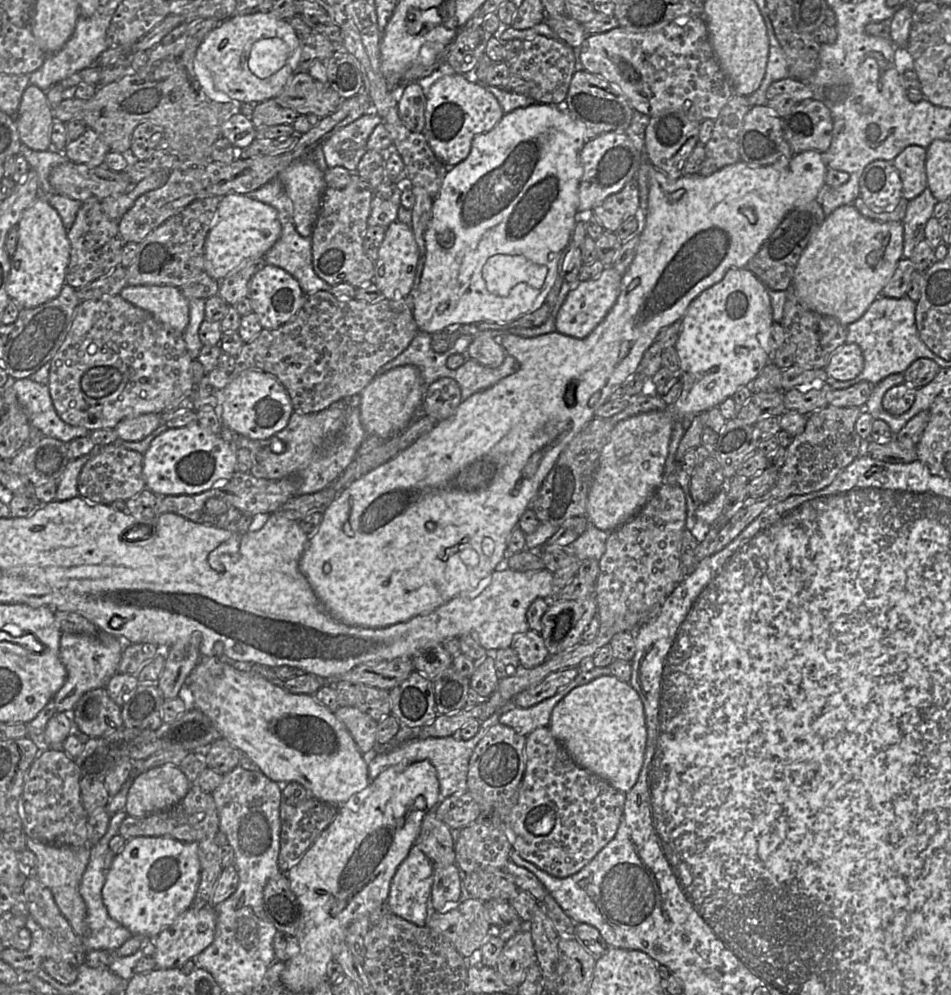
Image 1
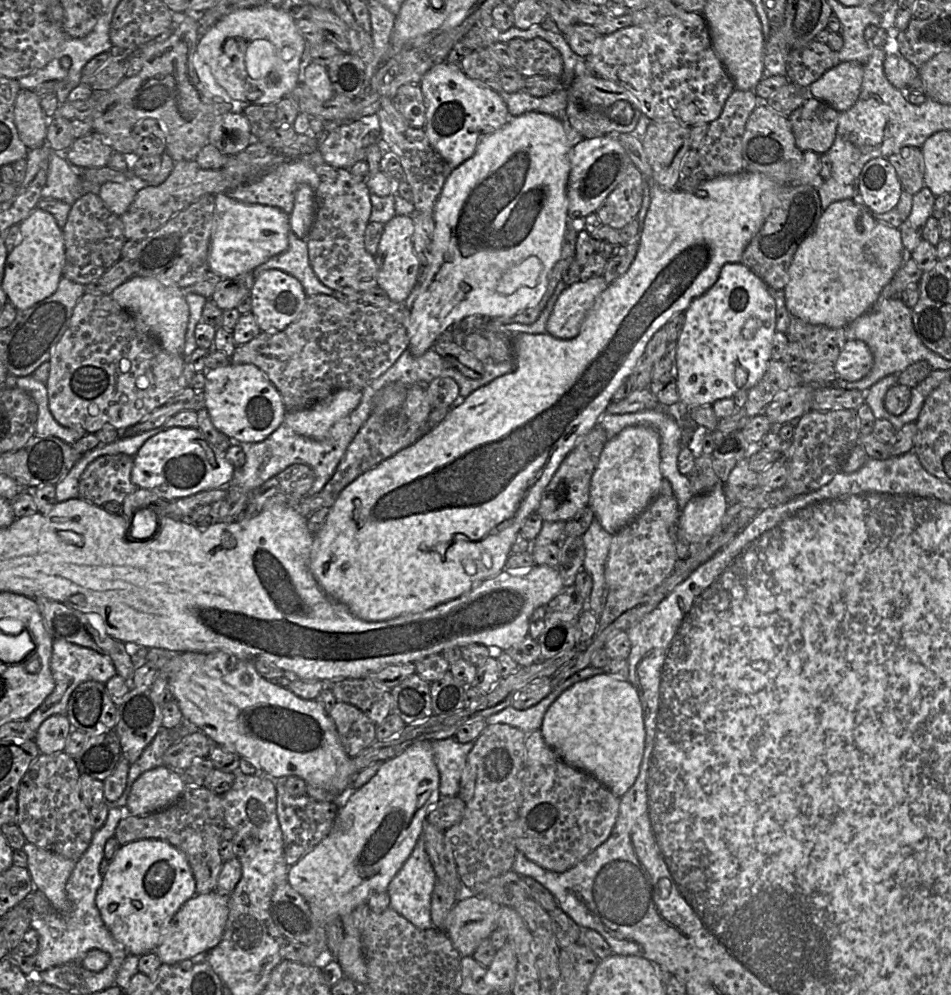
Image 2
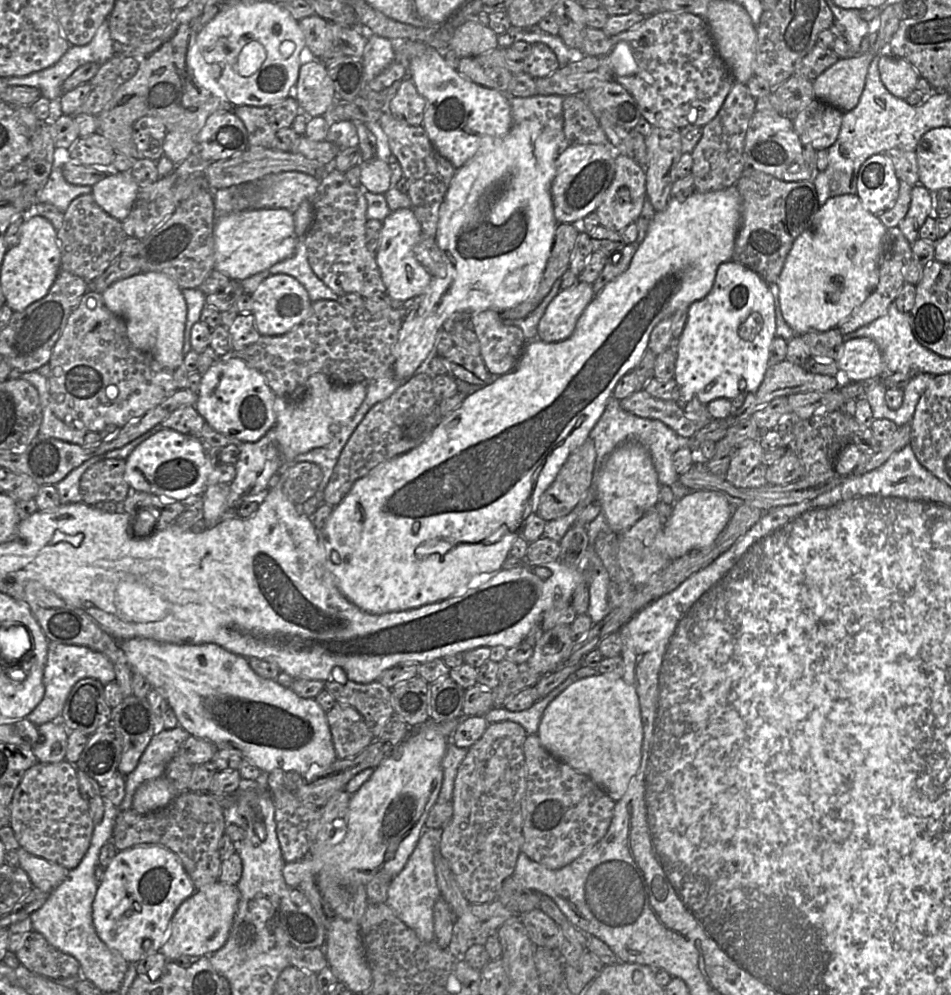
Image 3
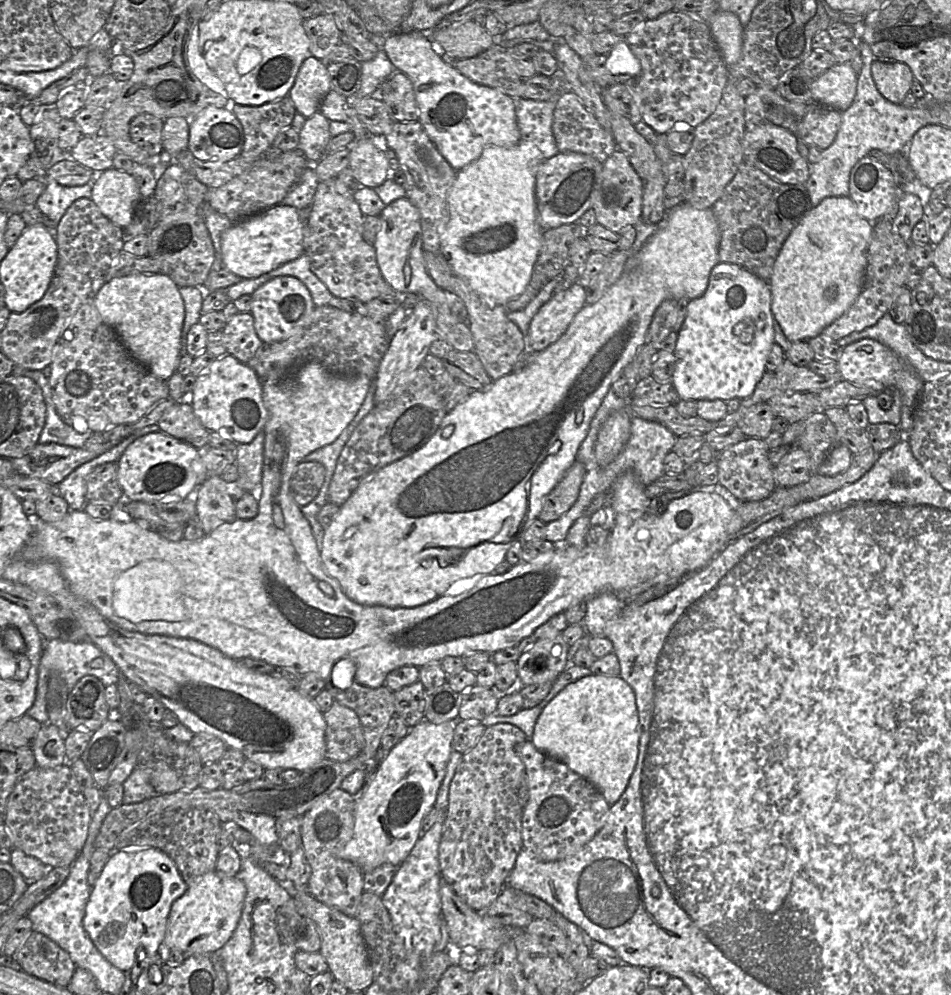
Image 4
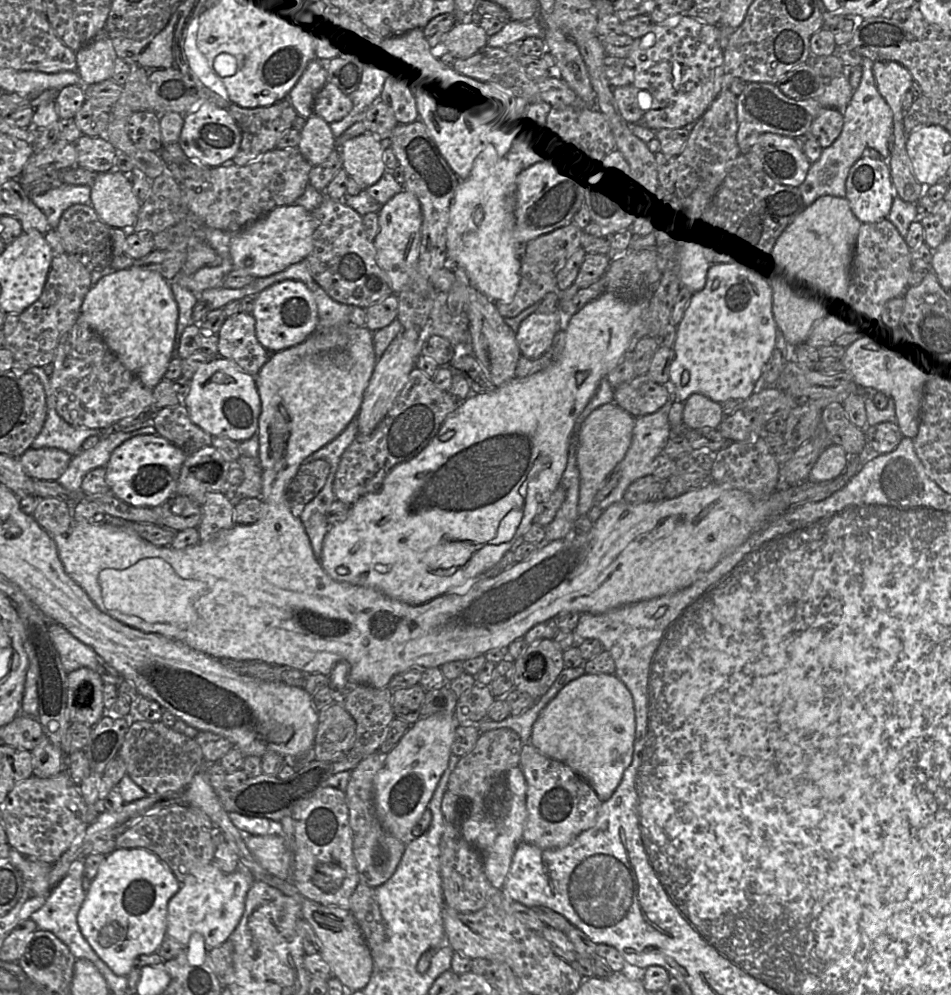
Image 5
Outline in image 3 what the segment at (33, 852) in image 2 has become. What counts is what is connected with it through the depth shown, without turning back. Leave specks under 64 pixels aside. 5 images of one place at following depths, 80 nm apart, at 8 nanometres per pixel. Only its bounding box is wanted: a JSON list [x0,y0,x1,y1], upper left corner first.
[17,848,67,893]

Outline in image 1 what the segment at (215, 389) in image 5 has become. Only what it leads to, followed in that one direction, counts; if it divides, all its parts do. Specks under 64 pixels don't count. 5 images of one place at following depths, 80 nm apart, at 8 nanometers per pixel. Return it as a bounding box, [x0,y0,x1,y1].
[207,366,293,440]

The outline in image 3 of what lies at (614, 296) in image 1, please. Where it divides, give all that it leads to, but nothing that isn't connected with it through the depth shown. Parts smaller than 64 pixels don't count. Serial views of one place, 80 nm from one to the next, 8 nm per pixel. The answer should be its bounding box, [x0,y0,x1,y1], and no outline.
[537,282,595,343]

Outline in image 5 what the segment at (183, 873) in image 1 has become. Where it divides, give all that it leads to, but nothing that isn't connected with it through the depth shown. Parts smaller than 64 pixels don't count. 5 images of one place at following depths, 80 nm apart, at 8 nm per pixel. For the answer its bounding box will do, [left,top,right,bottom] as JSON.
[77,848,180,977]

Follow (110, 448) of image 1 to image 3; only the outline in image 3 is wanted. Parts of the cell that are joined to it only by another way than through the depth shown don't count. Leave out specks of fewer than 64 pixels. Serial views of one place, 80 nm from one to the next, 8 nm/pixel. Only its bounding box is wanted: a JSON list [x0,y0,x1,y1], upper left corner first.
[80,459,132,505]

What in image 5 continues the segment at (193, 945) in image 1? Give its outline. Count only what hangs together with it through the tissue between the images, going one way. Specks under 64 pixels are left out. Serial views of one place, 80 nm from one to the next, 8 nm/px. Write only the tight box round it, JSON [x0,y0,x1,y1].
[167,863,254,952]

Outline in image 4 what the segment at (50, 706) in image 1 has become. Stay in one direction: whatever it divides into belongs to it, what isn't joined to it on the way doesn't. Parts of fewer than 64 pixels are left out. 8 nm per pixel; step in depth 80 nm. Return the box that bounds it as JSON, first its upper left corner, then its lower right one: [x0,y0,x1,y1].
[26,639,122,724]

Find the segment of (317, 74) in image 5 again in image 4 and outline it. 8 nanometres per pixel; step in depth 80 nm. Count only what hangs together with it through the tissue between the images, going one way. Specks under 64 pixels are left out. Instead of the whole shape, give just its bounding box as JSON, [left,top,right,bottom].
[288,56,331,119]

